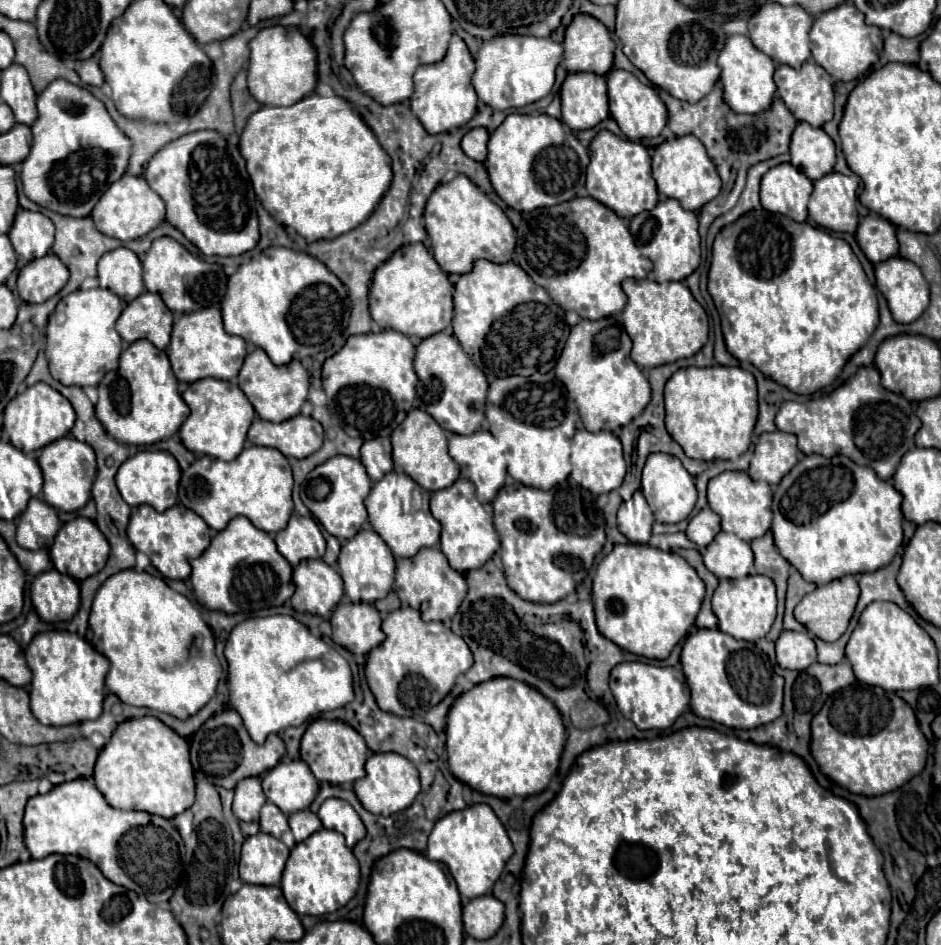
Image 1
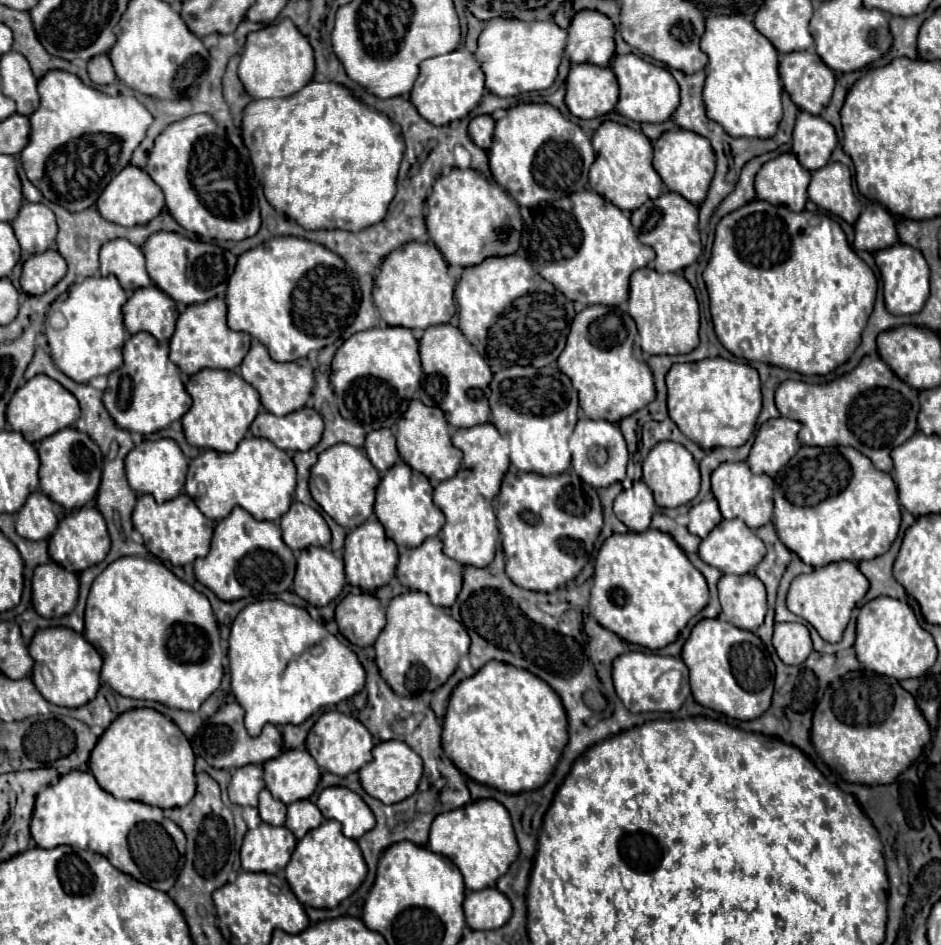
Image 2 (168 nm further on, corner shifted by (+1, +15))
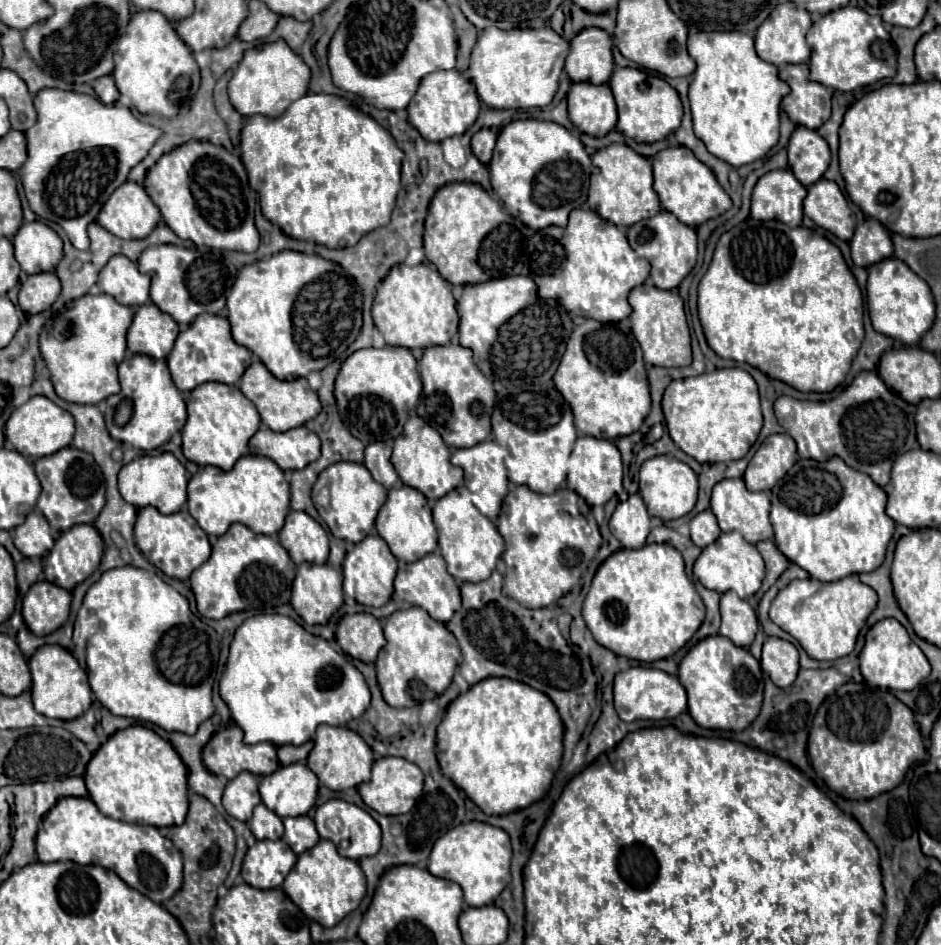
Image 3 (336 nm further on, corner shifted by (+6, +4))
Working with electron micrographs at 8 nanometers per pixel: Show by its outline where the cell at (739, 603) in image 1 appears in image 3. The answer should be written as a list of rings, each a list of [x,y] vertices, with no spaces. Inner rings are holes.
[[[726,592],[720,598],[720,614],[720,634],[730,638],[736,646],[748,648],[754,642],[758,630],[758,618],[754,608],[746,600],[738,600],[734,592]]]

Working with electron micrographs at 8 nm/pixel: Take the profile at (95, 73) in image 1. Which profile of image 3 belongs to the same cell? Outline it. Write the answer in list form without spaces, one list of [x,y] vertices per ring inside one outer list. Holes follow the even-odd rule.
[[[102,76],[102,78],[94,80],[92,86],[104,104],[114,104],[120,98],[120,92],[118,92],[112,76]]]

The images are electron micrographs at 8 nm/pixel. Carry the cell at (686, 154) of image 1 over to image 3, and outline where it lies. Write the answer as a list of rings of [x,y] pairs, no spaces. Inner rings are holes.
[[[682,146],[666,148],[666,150],[658,152],[656,156],[652,156],[650,162],[654,168],[654,190],[660,196],[662,208],[666,212],[672,212],[674,216],[678,216],[678,220],[682,220],[682,224],[696,228],[696,226],[704,224],[706,220],[722,216],[732,206],[730,198],[718,184],[714,172],[710,172],[710,168],[706,168],[706,164],[702,164],[694,156],[694,152],[690,152],[688,148],[682,148]]]

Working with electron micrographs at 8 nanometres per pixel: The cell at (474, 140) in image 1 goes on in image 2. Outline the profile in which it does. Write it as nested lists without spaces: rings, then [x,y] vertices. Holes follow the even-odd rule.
[[[477,115],[471,119],[469,123],[469,137],[473,139],[473,143],[481,149],[489,149],[491,147],[491,137],[493,137],[493,117],[491,115]]]

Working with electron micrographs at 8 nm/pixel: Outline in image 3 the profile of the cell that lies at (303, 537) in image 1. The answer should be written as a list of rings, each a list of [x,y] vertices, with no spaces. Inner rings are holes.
[[[288,512],[286,524],[280,530],[278,538],[294,564],[326,564],[328,560],[330,546],[326,530],[306,512]]]

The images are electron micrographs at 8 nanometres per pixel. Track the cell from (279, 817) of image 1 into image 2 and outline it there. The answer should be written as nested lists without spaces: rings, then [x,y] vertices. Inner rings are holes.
[[[269,789],[259,793],[259,815],[269,825],[283,825],[287,819],[287,805],[271,795]]]

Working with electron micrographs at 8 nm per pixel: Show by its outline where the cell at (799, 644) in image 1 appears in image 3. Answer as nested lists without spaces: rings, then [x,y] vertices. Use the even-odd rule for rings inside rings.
[[[768,638],[762,648],[760,664],[762,664],[762,670],[770,676],[770,680],[778,688],[786,688],[796,680],[796,674],[800,670],[798,650],[788,640]]]

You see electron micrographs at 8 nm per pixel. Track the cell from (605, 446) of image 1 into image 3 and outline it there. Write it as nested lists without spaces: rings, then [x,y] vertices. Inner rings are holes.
[[[580,436],[574,444],[568,462],[568,488],[584,498],[588,506],[606,504],[612,496],[622,492],[622,458],[614,442],[598,440],[592,436]]]

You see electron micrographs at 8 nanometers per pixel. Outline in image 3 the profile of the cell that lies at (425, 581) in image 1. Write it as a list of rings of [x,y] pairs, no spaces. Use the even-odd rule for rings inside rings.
[[[438,552],[426,554],[422,560],[416,560],[412,564],[404,564],[394,580],[394,590],[396,596],[412,606],[420,606],[424,608],[434,620],[438,622],[448,622],[454,612],[458,612],[458,608],[462,606],[460,602],[460,588],[456,584],[456,580],[446,572],[446,562],[442,560],[442,556]]]

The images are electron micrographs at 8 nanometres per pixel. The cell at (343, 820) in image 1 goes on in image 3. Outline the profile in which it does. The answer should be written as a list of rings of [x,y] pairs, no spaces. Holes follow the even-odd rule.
[[[328,800],[326,804],[316,808],[314,822],[316,822],[320,838],[334,842],[340,856],[360,860],[364,856],[374,856],[380,848],[380,840],[382,840],[380,824],[364,808],[356,804],[350,804],[344,800]]]

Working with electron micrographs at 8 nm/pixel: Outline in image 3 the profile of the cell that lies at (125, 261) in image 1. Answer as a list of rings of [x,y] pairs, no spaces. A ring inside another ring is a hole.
[[[112,256],[108,260],[100,272],[98,288],[130,308],[150,302],[150,278],[140,274],[136,262],[126,256]]]

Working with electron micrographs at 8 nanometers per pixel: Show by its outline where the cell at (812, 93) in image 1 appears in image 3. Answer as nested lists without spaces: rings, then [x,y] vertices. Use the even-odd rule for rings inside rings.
[[[786,64],[778,70],[782,80],[790,84],[790,94],[782,100],[782,110],[798,126],[806,126],[810,130],[820,128],[830,118],[832,92],[810,80],[806,64]]]

